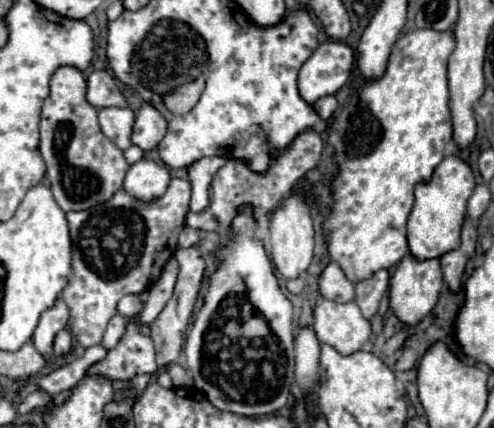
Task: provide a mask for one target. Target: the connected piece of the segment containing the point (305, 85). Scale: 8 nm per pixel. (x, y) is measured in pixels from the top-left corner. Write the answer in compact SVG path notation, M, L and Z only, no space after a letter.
M322 42L300 68L300 96L308 104L314 104L322 96L336 94L348 82L354 66L356 54L346 42Z

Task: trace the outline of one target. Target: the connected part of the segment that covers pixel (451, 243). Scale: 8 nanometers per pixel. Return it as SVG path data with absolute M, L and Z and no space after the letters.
M454 154L446 156L436 166L436 170L428 182L422 182L416 186L416 202L414 202L414 208L408 216L408 246L410 246L412 256L416 256L418 260L440 258L444 252L450 252L460 246L460 228L462 228L464 214L466 214L466 202L468 202L474 186L476 186L476 182L474 182L474 174L472 174L470 166Z

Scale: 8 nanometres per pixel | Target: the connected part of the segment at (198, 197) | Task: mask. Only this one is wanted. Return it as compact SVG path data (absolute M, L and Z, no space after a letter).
M208 156L202 158L194 164L188 166L188 176L190 176L190 184L192 184L192 200L190 200L190 210L192 212L202 212L208 206L208 186L212 176L216 174L218 168L222 168L222 164L226 164L228 158L224 156Z

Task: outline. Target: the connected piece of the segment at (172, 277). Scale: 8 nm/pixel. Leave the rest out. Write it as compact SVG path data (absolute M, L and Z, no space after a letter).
M170 258L166 262L166 266L162 268L160 278L150 286L148 300L146 300L144 308L142 308L142 312L138 314L140 316L140 326L138 328L140 328L140 332L144 336L150 336L150 326L154 324L158 314L162 312L162 308L170 300L174 284L176 284L176 274L178 274L178 264L176 264L174 258Z

